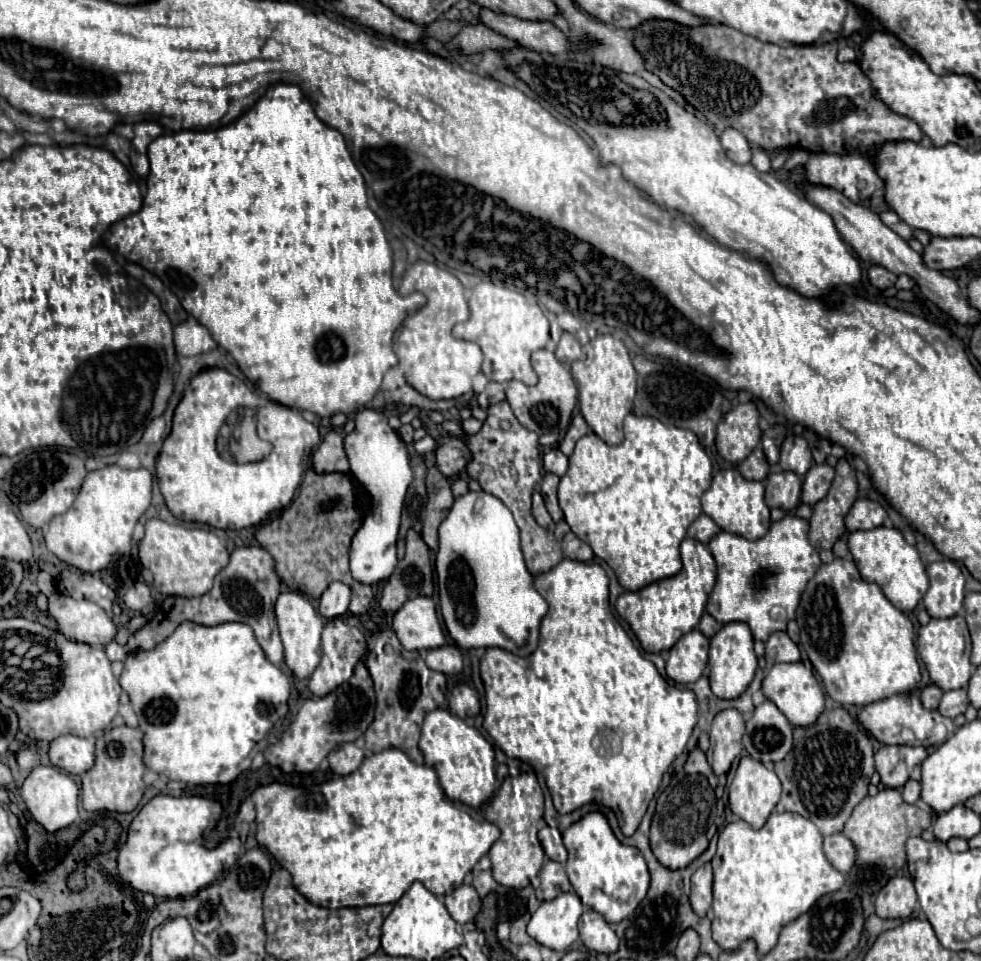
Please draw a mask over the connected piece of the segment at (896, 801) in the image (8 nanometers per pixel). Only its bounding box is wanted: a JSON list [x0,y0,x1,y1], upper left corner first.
[843,788,931,896]

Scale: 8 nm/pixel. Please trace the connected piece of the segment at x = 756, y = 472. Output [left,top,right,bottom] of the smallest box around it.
[739,448,769,482]

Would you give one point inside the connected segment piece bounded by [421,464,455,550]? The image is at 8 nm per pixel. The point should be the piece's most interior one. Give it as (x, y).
(440, 498)

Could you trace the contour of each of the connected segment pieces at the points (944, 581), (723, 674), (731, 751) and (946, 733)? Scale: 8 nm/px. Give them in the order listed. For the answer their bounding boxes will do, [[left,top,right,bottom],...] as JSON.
[[923,560,965,618],[707,622,757,700],[707,710,745,776],[857,690,955,748]]

